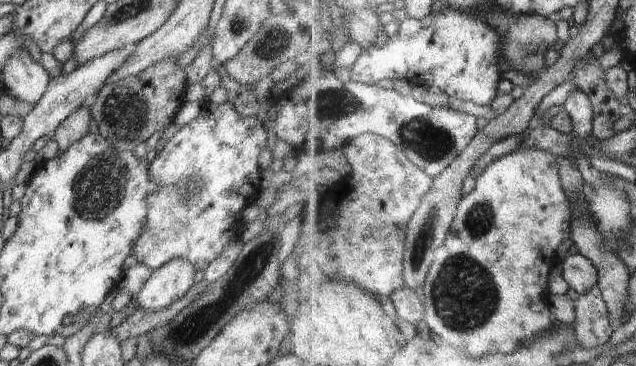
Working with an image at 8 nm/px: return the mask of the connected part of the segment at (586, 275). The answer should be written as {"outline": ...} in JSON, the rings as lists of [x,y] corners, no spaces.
{"outline":[[[571,254],[562,264],[565,281],[580,296],[588,294],[600,285],[600,270],[586,255]]]}

